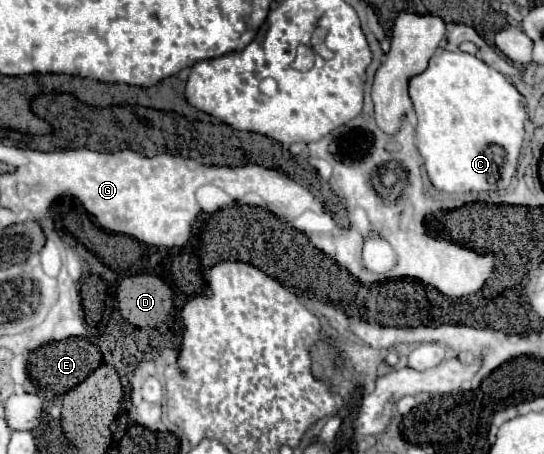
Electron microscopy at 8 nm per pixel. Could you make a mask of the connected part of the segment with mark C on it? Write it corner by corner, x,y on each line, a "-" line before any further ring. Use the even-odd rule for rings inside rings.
438,50
430,58
430,66
410,80
410,98
416,110
416,144
424,158
430,182
450,194
466,192
498,192
510,186
516,172
518,154
524,142
526,110
522,94
494,68
466,52

